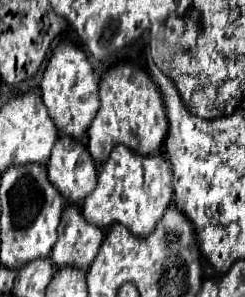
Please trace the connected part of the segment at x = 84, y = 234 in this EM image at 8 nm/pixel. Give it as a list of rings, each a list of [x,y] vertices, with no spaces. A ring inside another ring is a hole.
[[[67,205],[61,213],[61,223],[57,229],[57,243],[51,249],[51,261],[57,267],[73,265],[79,269],[89,269],[93,263],[105,231],[91,225],[77,205]]]

